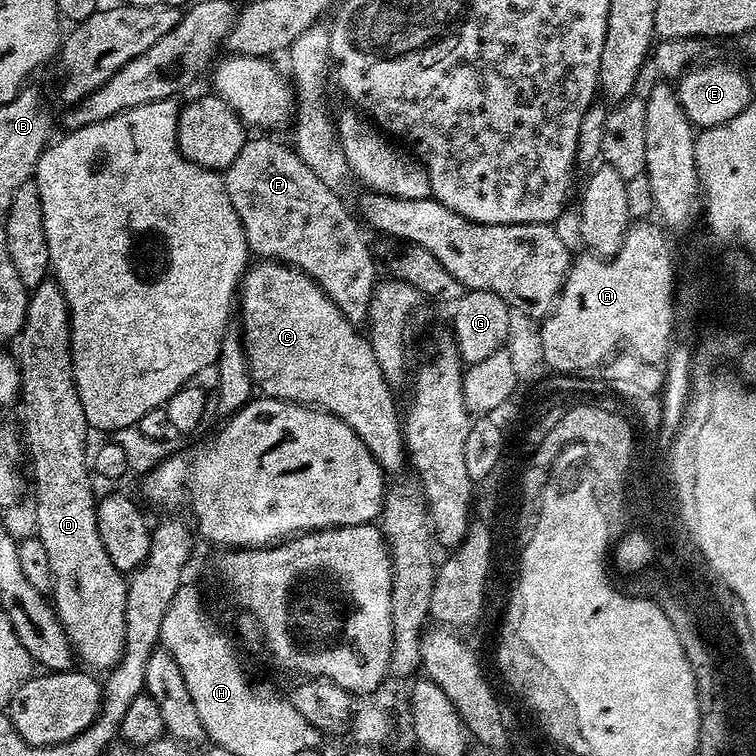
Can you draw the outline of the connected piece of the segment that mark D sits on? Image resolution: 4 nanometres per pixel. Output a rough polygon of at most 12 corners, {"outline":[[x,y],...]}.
{"outline":[[55,279],[28,302],[28,440],[54,607],[124,657],[128,585],[92,493],[90,425]]}

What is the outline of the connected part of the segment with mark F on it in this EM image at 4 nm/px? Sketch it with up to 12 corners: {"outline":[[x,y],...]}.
{"outline":[[287,143],[226,169],[249,249],[350,323],[378,285],[365,229]]}

